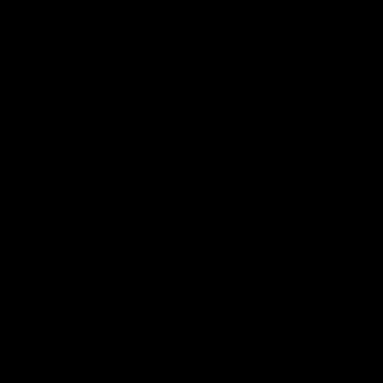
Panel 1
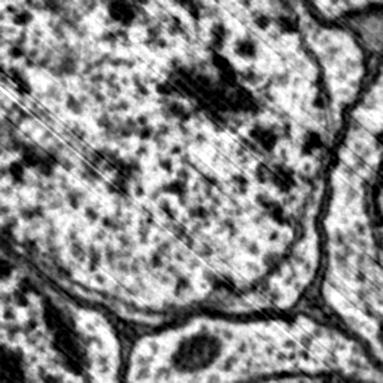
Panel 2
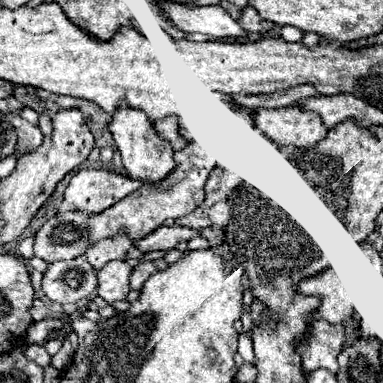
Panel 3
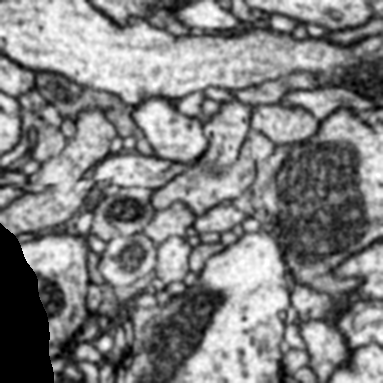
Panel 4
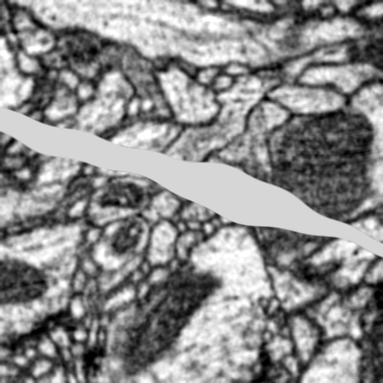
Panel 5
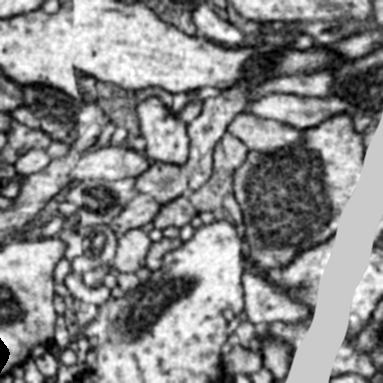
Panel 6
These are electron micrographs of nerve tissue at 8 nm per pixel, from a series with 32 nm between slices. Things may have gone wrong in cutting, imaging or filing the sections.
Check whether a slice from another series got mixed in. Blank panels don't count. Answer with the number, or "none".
2

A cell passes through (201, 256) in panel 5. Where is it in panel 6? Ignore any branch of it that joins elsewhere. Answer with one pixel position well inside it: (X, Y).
(165, 340)

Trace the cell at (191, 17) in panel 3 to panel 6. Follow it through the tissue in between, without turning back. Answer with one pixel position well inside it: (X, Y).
(204, 19)

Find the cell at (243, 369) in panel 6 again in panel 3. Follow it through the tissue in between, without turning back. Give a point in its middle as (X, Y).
(248, 373)

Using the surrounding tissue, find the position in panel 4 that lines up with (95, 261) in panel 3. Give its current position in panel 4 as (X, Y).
(155, 236)

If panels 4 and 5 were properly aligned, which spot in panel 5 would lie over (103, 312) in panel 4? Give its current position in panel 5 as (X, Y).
(83, 300)

